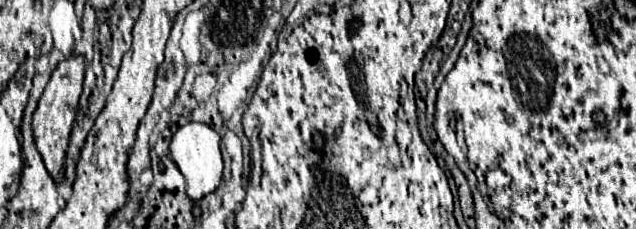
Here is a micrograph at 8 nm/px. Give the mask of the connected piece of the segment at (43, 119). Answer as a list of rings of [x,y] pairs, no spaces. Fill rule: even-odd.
[[[69,56],[65,60],[61,60],[43,94],[39,100],[39,106],[33,114],[33,136],[35,136],[35,144],[39,154],[43,156],[43,162],[47,166],[47,170],[51,172],[51,176],[55,180],[63,180],[63,162],[65,162],[65,152],[67,152],[67,142],[69,142],[69,134],[73,128],[73,120],[75,120],[75,112],[77,112],[77,104],[79,104],[79,96],[81,96],[81,86],[83,86],[83,72],[85,72],[85,58],[83,56]]]

